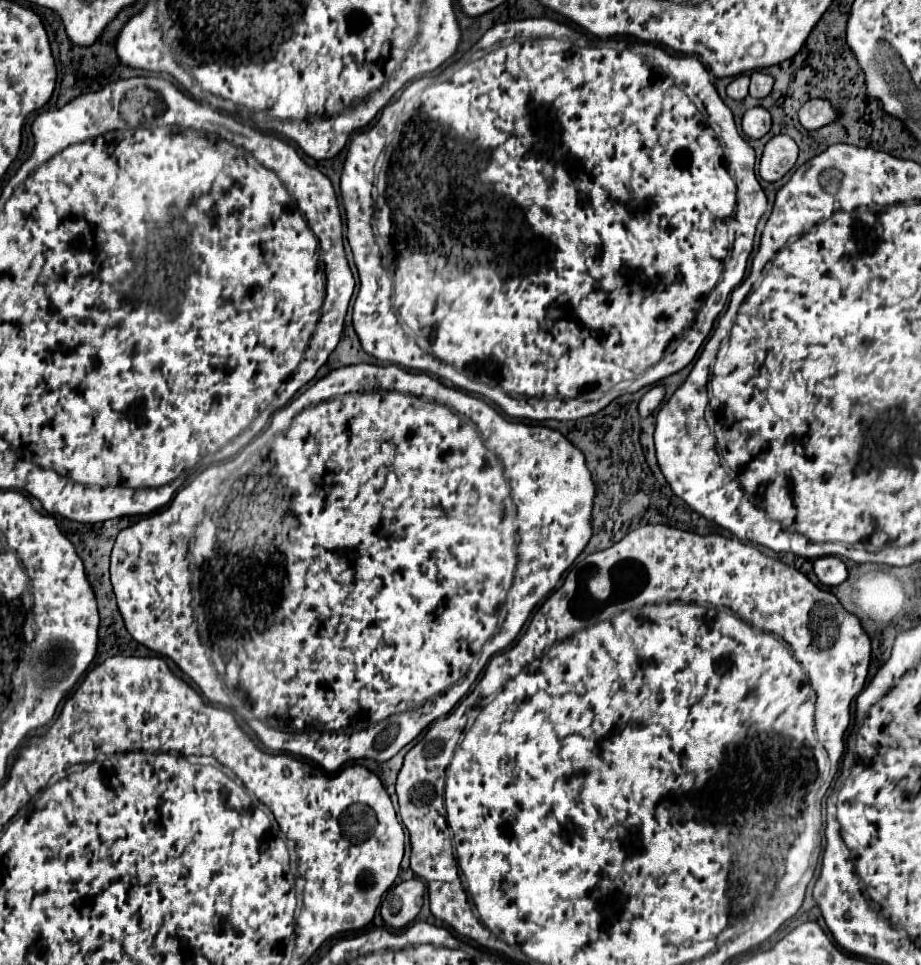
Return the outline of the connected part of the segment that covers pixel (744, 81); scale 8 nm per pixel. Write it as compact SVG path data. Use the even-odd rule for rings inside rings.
M738 75L728 87L726 87L728 97L742 101L748 95L748 75Z

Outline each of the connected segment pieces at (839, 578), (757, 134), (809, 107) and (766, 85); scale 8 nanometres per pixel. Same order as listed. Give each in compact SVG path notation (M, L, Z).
M832 555L830 557L818 557L814 561L814 573L816 573L818 581L822 585L828 585L828 587L840 585L848 577L844 561L838 557L832 557Z
M752 107L742 117L742 131L752 139L764 137L770 131L770 127L772 127L772 119L764 107Z
M810 99L800 109L800 123L804 129L820 129L836 119L836 111L828 99Z
M754 71L750 75L750 95L756 99L766 97L772 91L772 85L774 85L774 79L764 71Z

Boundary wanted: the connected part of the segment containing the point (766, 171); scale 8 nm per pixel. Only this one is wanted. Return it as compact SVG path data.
M774 135L766 145L760 161L760 177L764 181L782 179L798 159L798 145L788 135Z

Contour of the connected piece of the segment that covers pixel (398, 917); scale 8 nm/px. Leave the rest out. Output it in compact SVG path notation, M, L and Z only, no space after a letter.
M420 879L402 881L386 891L380 905L382 919L394 929L402 929L418 915L420 901L424 901L424 883Z

